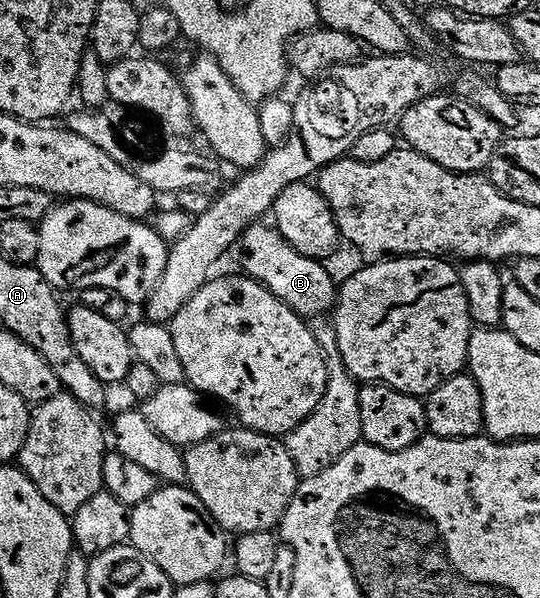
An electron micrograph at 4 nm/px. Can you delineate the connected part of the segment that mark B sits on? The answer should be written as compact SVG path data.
M265 224L248 226L241 236L240 250L243 268L241 270L248 277L266 286L280 302L287 304L287 308L294 310L300 318L317 320L327 315L325 313L328 310L330 313L331 307L337 301L338 283L333 283L332 276L321 267L324 265L318 259L295 252L295 248L291 248L291 244L287 244L287 240L283 240L283 236L275 228L269 227L268 230Z

